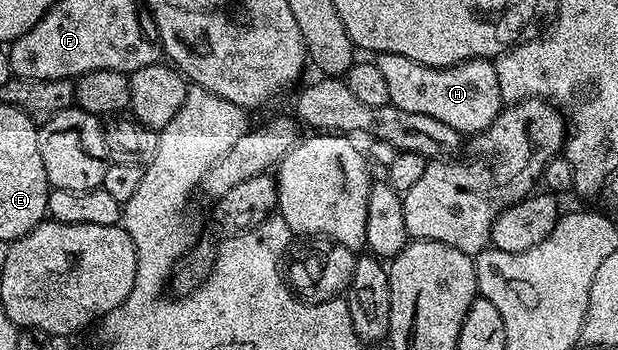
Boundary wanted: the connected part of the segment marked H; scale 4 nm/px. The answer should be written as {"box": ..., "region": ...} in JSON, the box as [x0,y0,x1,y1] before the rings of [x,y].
{"box":[375,54,503,136],"region":[[[379,54],[375,58],[387,84],[389,101],[404,111],[423,113],[455,128],[462,136],[483,132],[501,114],[503,103],[499,92],[496,65],[487,58],[473,58],[457,66],[424,66],[407,60],[402,54]]]}

